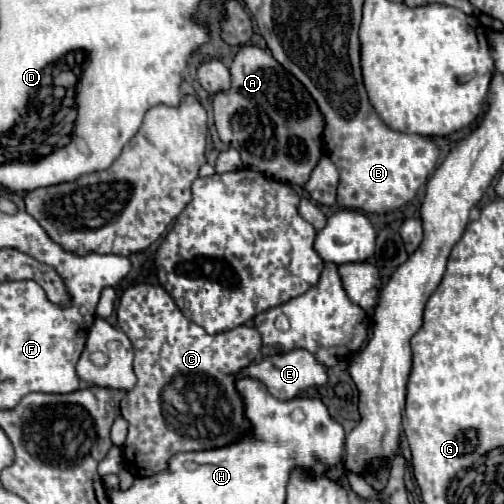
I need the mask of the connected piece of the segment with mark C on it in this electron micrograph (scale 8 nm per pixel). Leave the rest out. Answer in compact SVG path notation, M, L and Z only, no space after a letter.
M150 282L132 284L122 292L116 318L118 328L132 342L134 372L138 376L136 386L128 390L124 400L120 402L120 412L130 422L128 438L122 446L122 458L124 468L132 476L152 476L164 470L168 466L168 458L176 452L226 446L248 432L250 422L244 418L244 404L240 394L236 392L234 382L238 372L252 362L252 354L254 358L260 354L262 336L256 328L242 324L228 332L210 336L202 326L196 326L180 312L180 308L172 302L170 294L162 286Z

